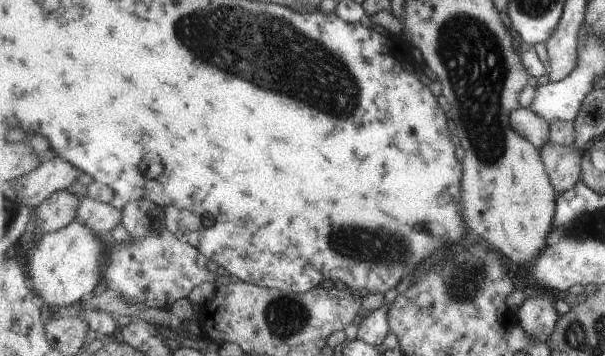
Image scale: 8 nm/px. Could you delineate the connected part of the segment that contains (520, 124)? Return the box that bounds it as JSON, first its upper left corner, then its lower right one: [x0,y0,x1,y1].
[511,108,552,149]

